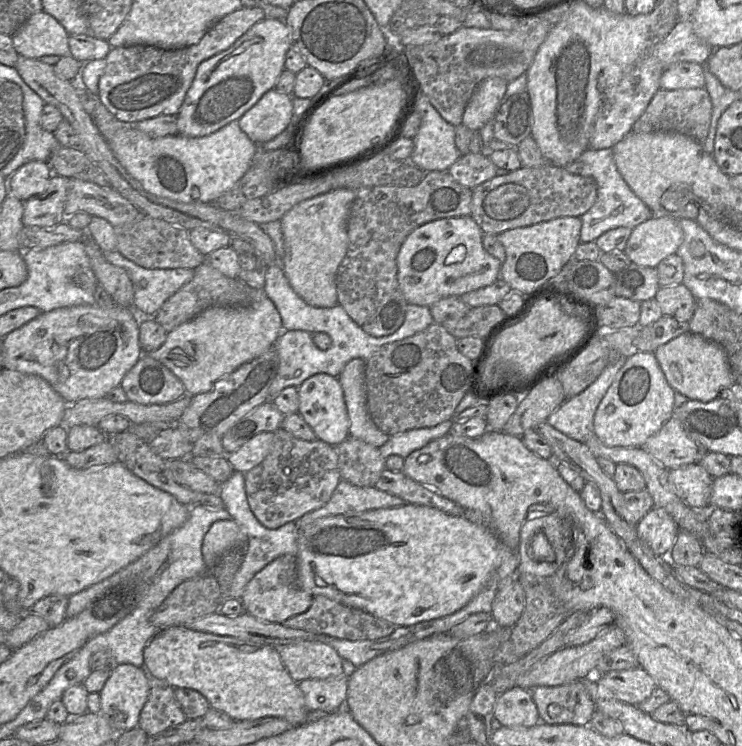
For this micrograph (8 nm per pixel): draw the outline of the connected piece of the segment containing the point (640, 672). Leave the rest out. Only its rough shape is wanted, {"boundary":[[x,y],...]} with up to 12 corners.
{"boundary":[[640,666],[595,675],[619,701],[638,705],[657,687]]}

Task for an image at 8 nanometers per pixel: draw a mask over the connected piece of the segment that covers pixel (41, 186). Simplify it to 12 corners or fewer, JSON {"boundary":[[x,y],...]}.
{"boundary":[[33,160],[8,178],[8,193],[26,201],[42,193],[53,175]]}

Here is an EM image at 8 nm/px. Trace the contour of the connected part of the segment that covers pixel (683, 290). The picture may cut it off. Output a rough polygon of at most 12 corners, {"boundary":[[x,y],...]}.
{"boundary":[[684,284],[660,287],[663,316],[689,322],[697,300]]}

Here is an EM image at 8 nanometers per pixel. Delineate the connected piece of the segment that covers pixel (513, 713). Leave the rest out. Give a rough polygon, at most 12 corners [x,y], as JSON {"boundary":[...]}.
{"boundary":[[531,691],[498,695],[494,718],[506,727],[540,722]]}

